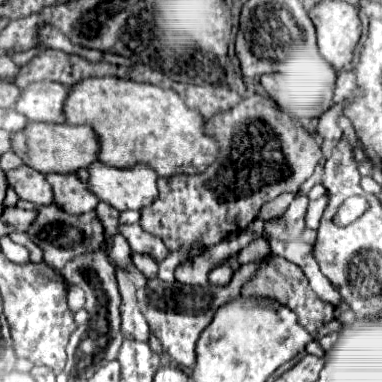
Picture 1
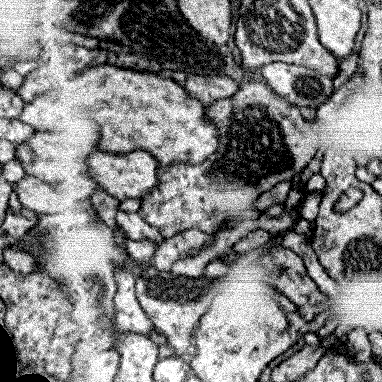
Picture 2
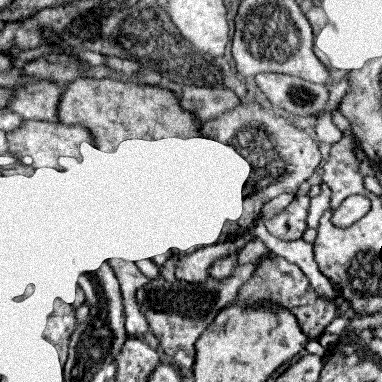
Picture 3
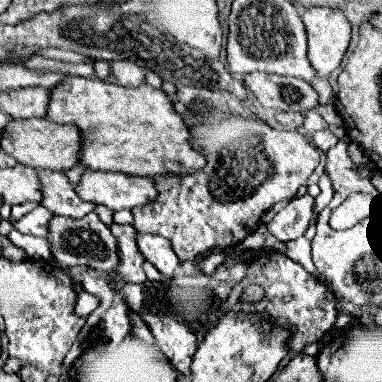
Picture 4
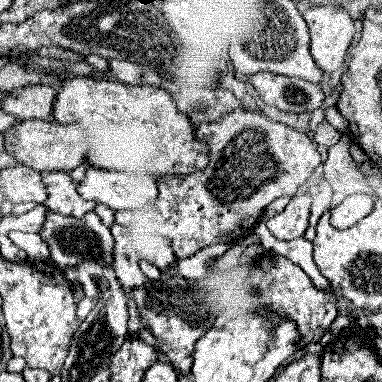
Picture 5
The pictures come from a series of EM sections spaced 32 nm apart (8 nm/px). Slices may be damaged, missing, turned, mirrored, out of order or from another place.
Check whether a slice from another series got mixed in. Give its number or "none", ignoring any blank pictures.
none

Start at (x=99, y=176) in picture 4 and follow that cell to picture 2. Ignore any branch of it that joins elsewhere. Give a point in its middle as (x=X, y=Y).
(x=132, y=177)

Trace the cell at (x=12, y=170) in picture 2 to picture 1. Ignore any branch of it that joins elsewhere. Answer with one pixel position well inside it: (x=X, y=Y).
(x=9, y=161)

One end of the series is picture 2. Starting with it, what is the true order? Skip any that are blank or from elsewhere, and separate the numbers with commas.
2, 1, 3, 5, 4

